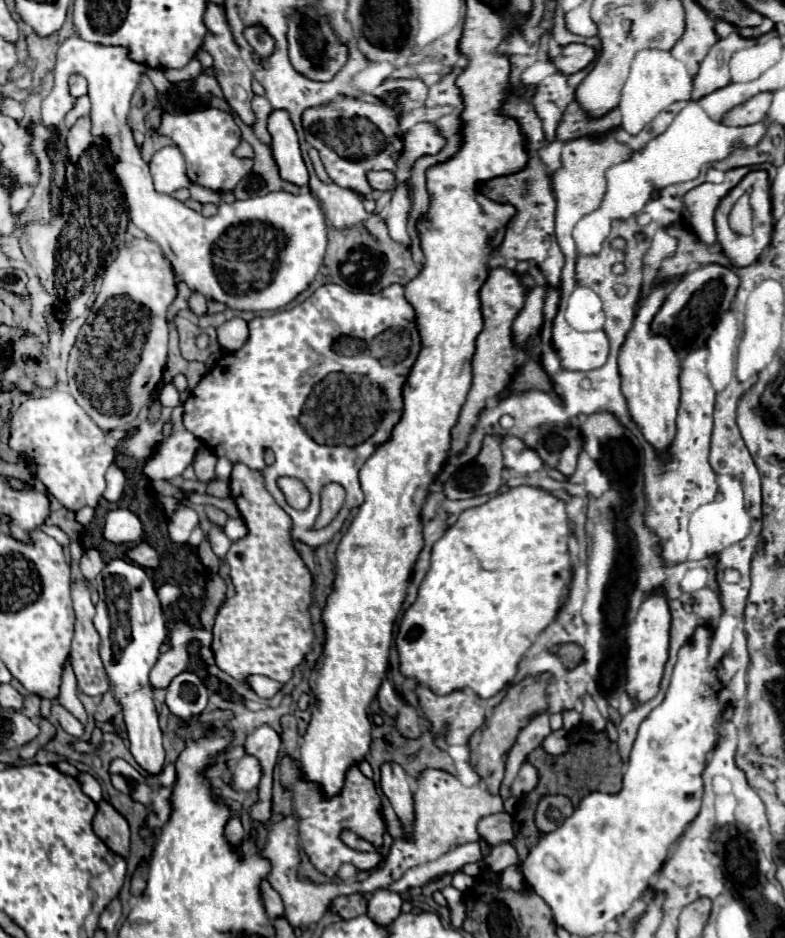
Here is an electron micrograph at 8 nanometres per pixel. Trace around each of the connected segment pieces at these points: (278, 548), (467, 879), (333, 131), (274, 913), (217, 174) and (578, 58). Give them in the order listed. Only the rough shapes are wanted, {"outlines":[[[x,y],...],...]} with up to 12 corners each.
{"outlines":[[[234,463],[248,535],[212,627],[238,683],[286,683],[314,643],[312,573],[264,475]],[[464,871],[452,875],[452,887],[468,891],[474,879]],[[396,93],[302,115],[330,179],[368,195],[396,169]],[[262,881],[262,901],[270,919],[284,917],[280,895]],[[220,109],[162,115],[192,183],[232,191],[252,159]],[[570,43],[554,65],[562,73],[588,67],[596,51]]]}

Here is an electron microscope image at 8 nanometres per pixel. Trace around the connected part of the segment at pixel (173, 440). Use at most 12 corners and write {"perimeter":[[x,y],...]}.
{"perimeter":[[182,403],[172,409],[174,433],[164,439],[144,473],[170,481],[192,463],[200,441],[188,433]]}

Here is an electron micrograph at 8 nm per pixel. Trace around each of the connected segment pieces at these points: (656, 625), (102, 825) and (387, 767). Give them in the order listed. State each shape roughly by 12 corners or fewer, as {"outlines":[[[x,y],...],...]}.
{"outlines":[[[662,589],[628,629],[626,689],[658,693],[668,659],[670,607]],[[98,803],[94,833],[120,857],[130,853],[126,819]],[[382,763],[380,787],[404,829],[414,821],[412,783],[398,763]]]}

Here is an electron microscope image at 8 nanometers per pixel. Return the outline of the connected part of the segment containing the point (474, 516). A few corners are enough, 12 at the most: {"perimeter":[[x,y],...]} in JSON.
{"perimeter":[[566,503],[462,511],[404,613],[400,671],[494,697],[572,581]]}

